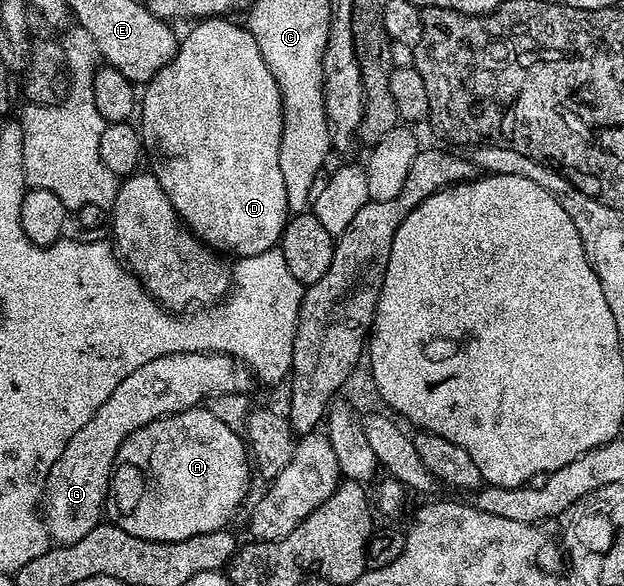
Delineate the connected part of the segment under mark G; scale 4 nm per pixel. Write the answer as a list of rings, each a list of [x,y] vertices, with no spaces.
[[[176,353],[175,355],[163,355],[159,359],[151,359],[143,363],[138,370],[133,371],[107,395],[107,403],[71,435],[67,447],[63,447],[63,455],[51,467],[49,478],[45,481],[43,494],[43,520],[45,529],[50,538],[58,545],[70,545],[79,543],[83,535],[88,535],[95,526],[102,524],[101,508],[106,508],[109,492],[109,478],[113,475],[113,461],[117,457],[119,447],[130,437],[138,427],[147,427],[160,417],[167,417],[171,413],[182,413],[184,409],[196,409],[202,403],[208,402],[215,395],[227,395],[228,393],[248,394],[249,388],[255,385],[255,377],[248,365],[227,353]]]

